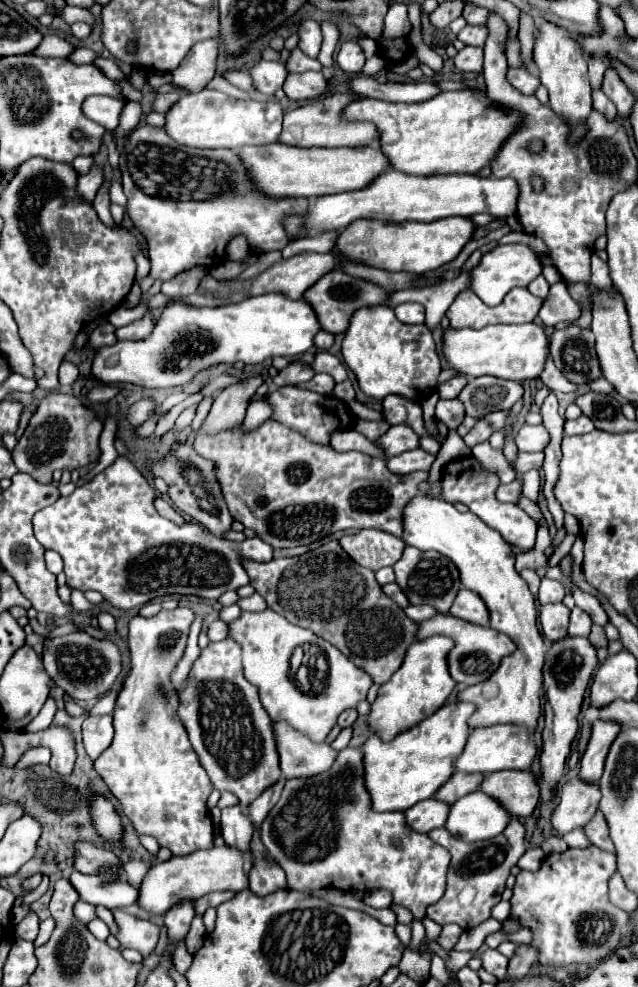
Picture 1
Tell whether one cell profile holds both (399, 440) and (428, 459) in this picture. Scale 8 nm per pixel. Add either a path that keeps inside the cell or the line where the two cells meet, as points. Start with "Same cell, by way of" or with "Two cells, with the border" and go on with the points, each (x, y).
Two cells, with the border (387, 460), (392, 460), (394, 457), (397, 457), (398, 455), (406, 451), (415, 450), (419, 446)

